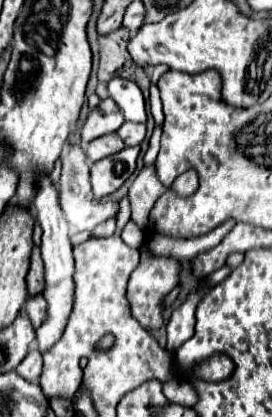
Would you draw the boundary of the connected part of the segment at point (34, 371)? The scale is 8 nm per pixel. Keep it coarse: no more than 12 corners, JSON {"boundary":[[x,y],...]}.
{"boundary":[[34,347],[16,371],[38,381],[42,373],[42,353]]}

